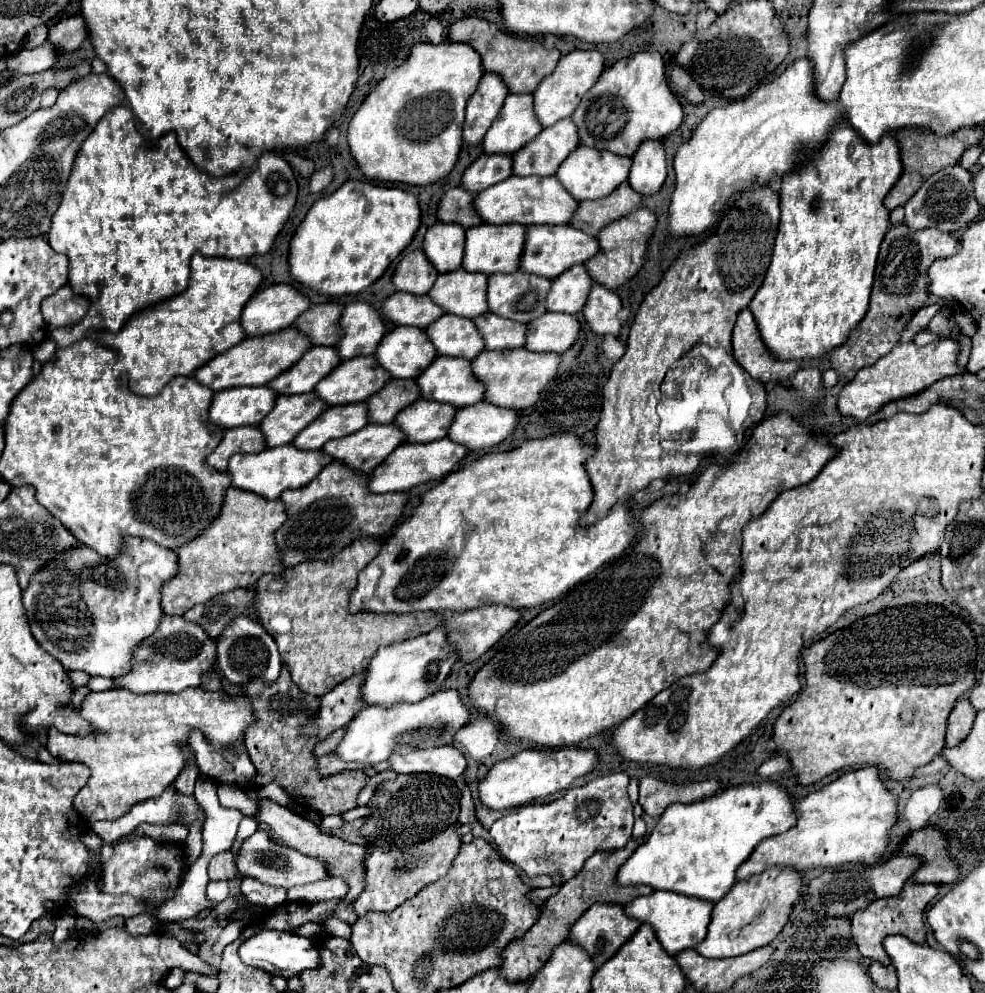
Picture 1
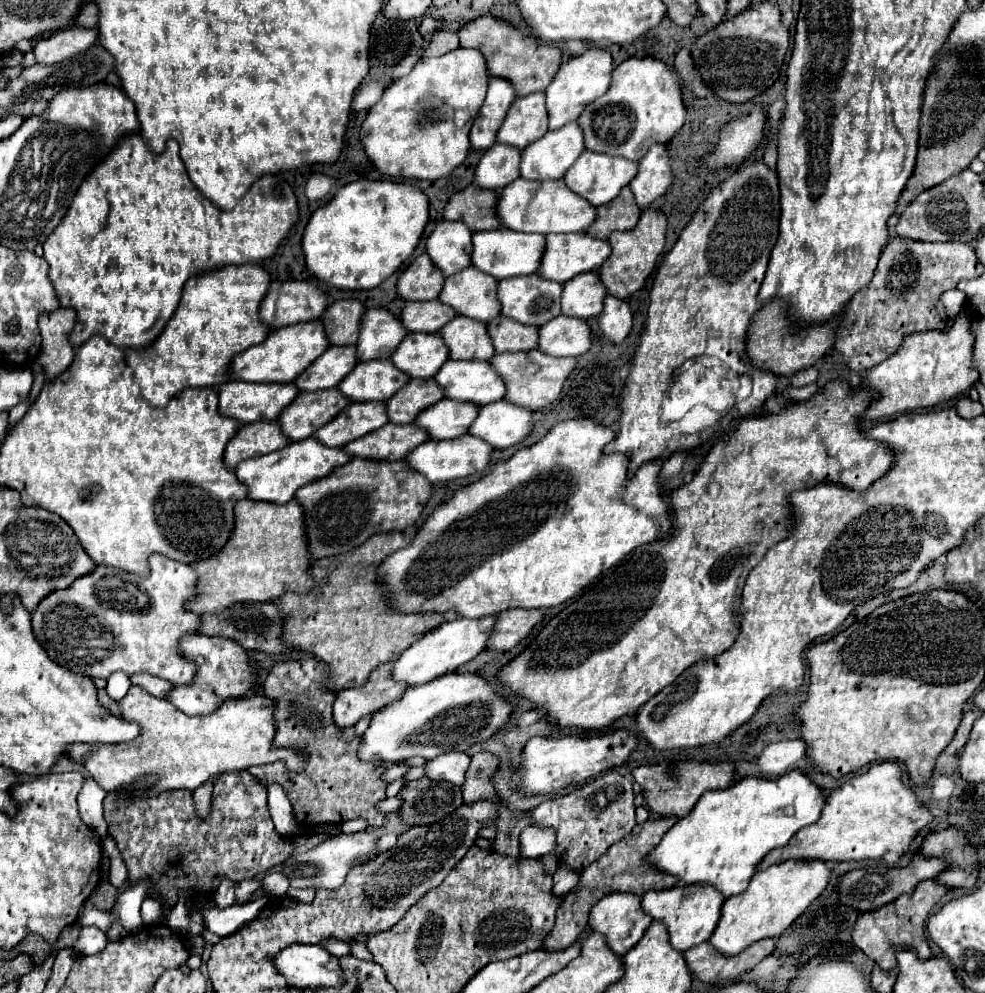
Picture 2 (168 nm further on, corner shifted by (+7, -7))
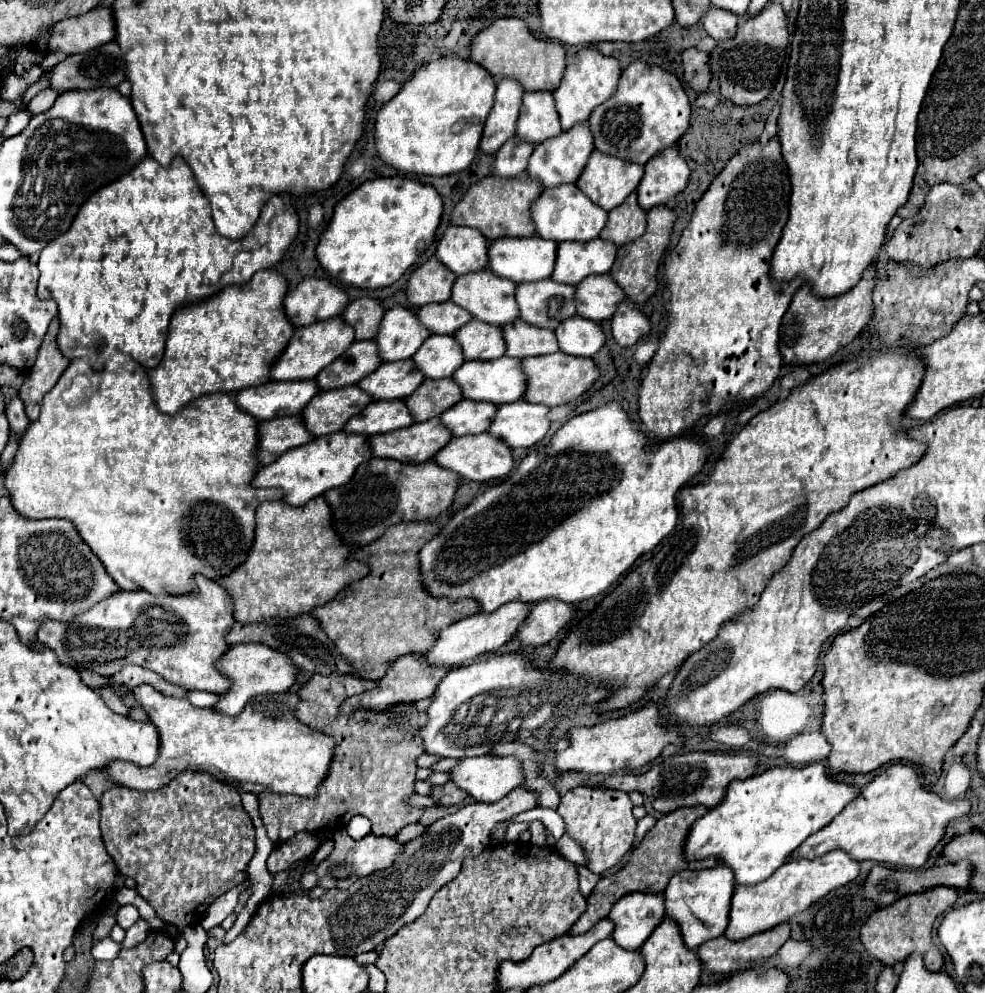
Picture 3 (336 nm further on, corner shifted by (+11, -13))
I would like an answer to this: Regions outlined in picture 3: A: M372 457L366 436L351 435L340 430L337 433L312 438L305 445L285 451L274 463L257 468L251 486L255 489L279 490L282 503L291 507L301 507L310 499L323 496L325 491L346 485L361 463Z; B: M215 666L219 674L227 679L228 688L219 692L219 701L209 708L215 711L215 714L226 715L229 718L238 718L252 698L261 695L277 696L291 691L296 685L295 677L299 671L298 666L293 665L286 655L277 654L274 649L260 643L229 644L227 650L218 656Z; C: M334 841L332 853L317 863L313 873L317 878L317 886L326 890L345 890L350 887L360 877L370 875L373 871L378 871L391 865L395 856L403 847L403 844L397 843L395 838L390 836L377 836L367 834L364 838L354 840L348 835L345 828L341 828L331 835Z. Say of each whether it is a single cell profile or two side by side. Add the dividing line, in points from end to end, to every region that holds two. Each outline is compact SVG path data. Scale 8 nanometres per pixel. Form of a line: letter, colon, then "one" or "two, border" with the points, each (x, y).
A: one
B: one
C: one

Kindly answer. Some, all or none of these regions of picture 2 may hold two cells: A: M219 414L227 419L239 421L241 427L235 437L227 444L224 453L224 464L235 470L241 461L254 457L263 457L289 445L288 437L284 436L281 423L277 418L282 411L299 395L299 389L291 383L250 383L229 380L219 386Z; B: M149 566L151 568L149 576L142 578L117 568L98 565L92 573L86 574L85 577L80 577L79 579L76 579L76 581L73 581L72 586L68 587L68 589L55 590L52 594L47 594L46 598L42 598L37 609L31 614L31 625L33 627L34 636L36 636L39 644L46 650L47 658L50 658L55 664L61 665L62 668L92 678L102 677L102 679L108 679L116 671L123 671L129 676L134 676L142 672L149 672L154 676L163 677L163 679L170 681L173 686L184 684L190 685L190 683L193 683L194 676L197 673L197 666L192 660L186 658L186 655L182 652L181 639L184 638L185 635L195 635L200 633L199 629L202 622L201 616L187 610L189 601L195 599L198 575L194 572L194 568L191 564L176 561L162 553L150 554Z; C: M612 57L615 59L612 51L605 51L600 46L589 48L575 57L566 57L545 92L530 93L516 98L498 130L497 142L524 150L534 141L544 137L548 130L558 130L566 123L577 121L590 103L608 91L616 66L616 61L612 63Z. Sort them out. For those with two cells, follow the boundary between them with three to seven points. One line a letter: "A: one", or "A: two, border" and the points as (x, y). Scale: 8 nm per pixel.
A: two, border (276, 420), (256, 420), (241, 424)
B: one
C: two, border (545, 92), (546, 123), (549, 129)

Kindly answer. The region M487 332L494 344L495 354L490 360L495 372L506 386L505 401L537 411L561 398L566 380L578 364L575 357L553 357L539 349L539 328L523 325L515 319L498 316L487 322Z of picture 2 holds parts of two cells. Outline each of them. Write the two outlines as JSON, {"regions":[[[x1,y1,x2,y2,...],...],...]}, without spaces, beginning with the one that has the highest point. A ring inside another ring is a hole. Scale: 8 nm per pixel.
{"regions":[[[498,316,487,322,487,332,494,344,495,354,539,348,539,328,523,325,510,317]],[[539,348,525,352,494,354,490,360,495,372,502,377,506,386,505,401,537,411,561,398,566,380,578,364,575,357,553,357,542,353]]]}

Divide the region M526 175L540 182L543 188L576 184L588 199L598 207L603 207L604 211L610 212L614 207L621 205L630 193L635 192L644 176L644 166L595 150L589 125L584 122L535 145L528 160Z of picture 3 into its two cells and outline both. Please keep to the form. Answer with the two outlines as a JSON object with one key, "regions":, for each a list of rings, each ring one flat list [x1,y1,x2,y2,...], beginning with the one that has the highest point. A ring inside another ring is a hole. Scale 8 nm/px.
{"regions":[[[578,123,573,125,569,131,561,132,556,137,535,145,534,152,528,160,526,175,540,182,543,188,575,184,593,150,595,150,593,136,588,123]],[[593,150,575,184,593,203,598,207,603,207,604,211,610,212,614,207,621,205,630,193,635,192,642,176,644,176,644,166,639,165,639,163,623,161,618,157]]]}

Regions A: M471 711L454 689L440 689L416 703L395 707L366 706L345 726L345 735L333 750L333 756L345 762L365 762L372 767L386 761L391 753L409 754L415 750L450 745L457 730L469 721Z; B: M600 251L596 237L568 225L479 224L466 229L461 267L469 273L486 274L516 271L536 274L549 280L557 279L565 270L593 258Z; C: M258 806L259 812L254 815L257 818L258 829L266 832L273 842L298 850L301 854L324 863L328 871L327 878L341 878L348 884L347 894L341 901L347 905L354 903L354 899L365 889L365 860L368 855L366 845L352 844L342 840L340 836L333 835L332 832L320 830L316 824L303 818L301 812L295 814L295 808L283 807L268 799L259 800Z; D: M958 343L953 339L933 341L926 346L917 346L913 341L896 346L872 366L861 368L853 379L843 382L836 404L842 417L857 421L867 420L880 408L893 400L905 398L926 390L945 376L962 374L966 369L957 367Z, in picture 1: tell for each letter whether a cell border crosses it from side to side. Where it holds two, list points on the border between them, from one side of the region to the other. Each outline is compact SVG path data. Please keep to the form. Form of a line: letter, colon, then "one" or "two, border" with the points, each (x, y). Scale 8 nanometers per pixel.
A: one
B: two, border (525, 227), (522, 249), (518, 258), (518, 270)
C: one
D: one

